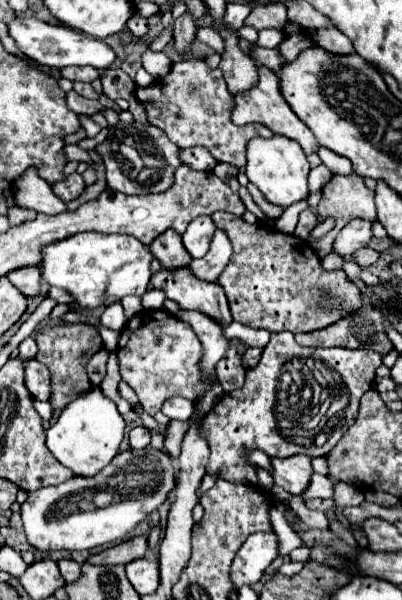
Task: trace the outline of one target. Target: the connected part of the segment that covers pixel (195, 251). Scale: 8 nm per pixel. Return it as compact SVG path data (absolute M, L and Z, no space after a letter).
M210 216L194 218L188 224L186 232L182 234L182 242L184 242L188 254L192 258L202 258L208 252L208 244L210 244L214 232L216 232L216 224L212 222Z

